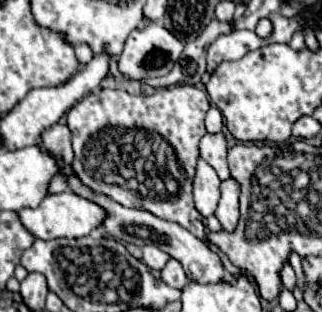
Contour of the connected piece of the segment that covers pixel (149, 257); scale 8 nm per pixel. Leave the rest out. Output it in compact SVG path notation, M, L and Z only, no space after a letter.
M150 244L150 246L144 246L142 248L142 260L144 260L144 264L150 268L150 270L162 270L164 268L164 264L170 260L170 256L168 254L164 254L158 246L154 246L154 244Z

